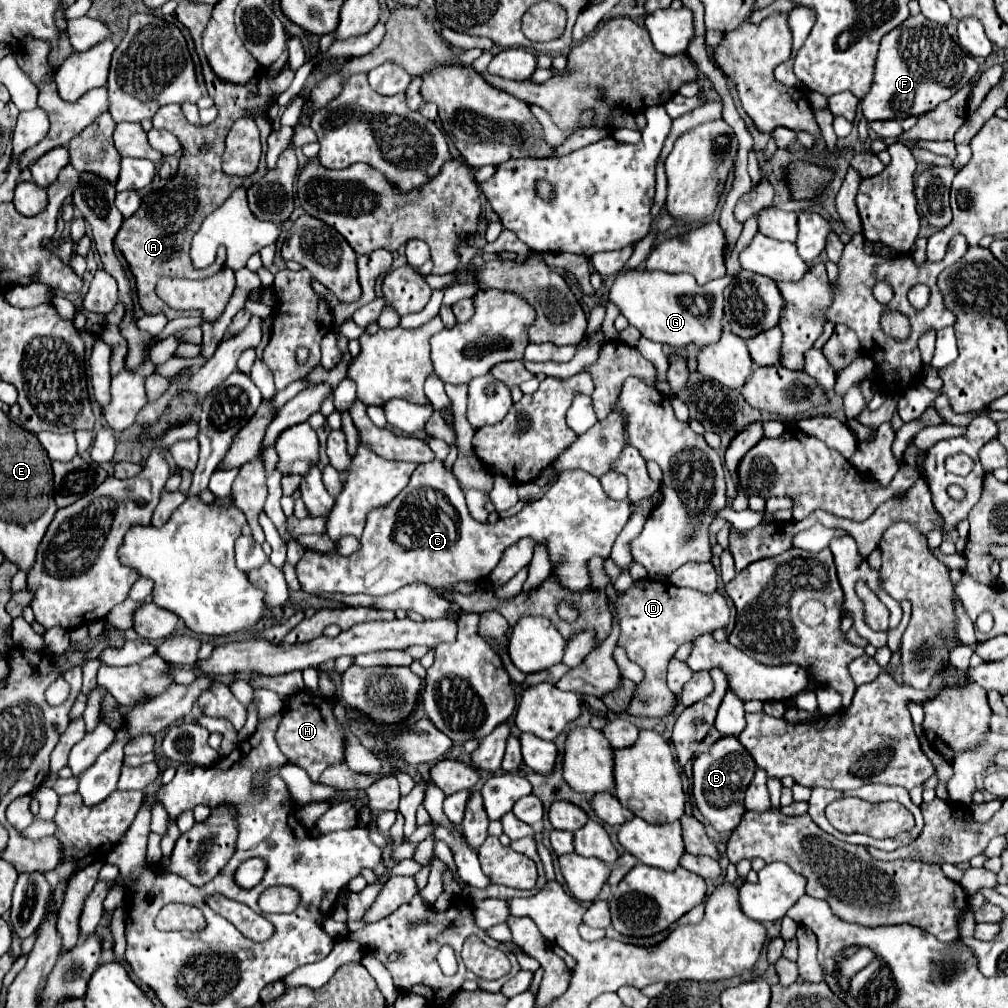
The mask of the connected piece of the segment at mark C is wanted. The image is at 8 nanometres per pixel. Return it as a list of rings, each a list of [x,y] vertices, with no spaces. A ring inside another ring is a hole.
[[[435,459],[429,463],[417,465],[407,487],[391,503],[387,503],[383,507],[375,507],[367,513],[367,523],[365,523],[365,531],[361,537],[361,551],[357,551],[349,557],[343,557],[339,553],[305,551],[305,555],[297,563],[295,571],[297,571],[297,579],[303,573],[303,579],[299,579],[301,589],[311,595],[317,595],[317,593],[387,595],[413,581],[423,581],[429,587],[453,587],[457,581],[485,579],[493,571],[493,567],[499,563],[503,549],[507,545],[515,543],[521,537],[533,537],[535,541],[547,541],[551,563],[553,563],[553,573],[559,577],[559,581],[563,585],[567,585],[571,591],[583,591],[589,583],[589,575],[585,569],[587,559],[591,559],[595,555],[609,557],[611,547],[613,547],[617,535],[627,525],[631,513],[633,513],[631,503],[609,499],[605,495],[605,491],[601,489],[601,483],[597,477],[593,477],[581,469],[571,469],[571,471],[559,473],[557,481],[543,493],[543,497],[525,505],[517,515],[499,519],[497,523],[479,523],[469,515],[467,505],[465,505],[465,493],[461,491],[457,479],[451,475],[449,469],[443,467],[441,461]]]

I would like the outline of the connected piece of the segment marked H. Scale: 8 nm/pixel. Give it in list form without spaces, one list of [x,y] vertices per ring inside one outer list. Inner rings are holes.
[[[299,691],[285,701],[275,741],[285,757],[293,757],[291,761],[299,763],[314,783],[327,767],[345,761],[345,731],[333,713],[333,703],[317,699],[309,691]],[[333,737],[343,737],[343,741]]]

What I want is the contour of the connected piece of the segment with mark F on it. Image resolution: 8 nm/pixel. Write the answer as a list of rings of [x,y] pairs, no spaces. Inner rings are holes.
[[[923,15],[909,17],[881,39],[873,83],[861,99],[863,117],[871,123],[877,119],[901,121],[911,115],[923,115],[965,87],[977,71],[979,63],[951,39],[945,25],[935,25]]]

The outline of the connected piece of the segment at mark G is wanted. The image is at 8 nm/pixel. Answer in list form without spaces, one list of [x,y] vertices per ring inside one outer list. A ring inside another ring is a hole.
[[[621,269],[615,275],[613,287],[609,291],[609,301],[621,311],[623,317],[627,317],[629,325],[637,327],[641,335],[651,341],[659,341],[671,347],[685,347],[687,343],[705,347],[719,339],[723,317],[723,289],[731,281],[733,277],[725,275],[701,287],[687,273],[667,275],[663,271],[649,269]]]

